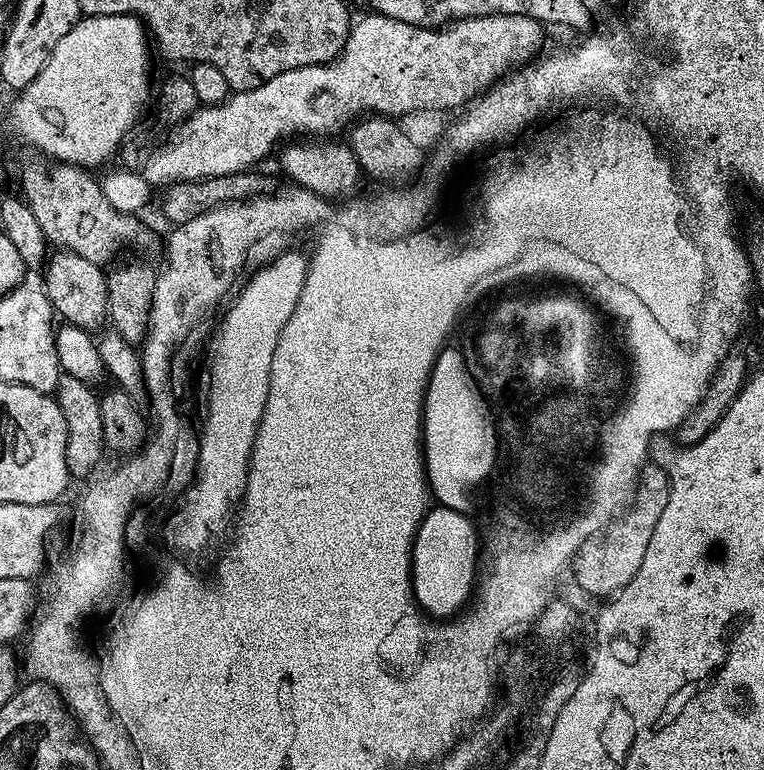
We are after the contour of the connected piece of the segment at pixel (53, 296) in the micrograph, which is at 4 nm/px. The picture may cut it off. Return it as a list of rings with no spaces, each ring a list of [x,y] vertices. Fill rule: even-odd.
[[[56,250],[47,257],[43,272],[44,293],[50,298],[55,315],[61,321],[89,330],[96,330],[100,323],[105,323],[108,315],[108,277],[101,265],[86,262],[86,258],[72,251]]]

